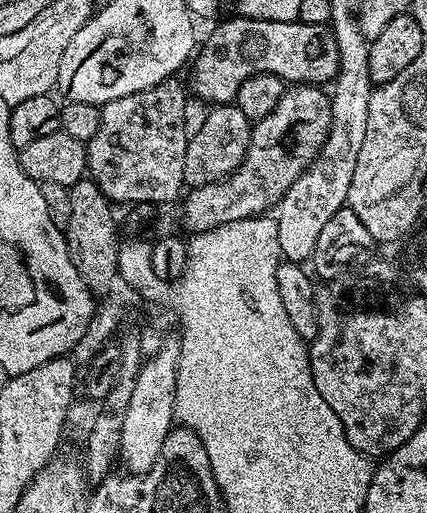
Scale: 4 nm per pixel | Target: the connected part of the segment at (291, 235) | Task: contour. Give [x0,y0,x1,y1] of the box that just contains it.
[276,79,375,263]

